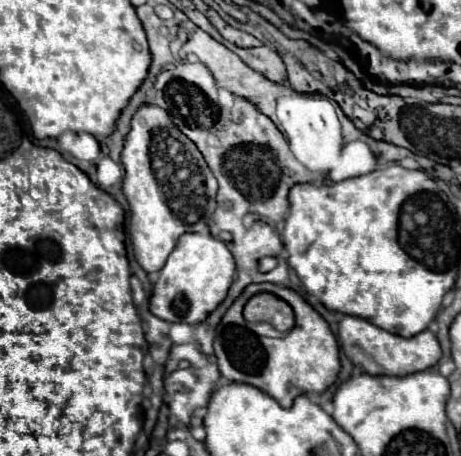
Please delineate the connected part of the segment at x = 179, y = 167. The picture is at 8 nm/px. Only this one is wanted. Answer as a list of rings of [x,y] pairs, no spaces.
[[[154,105],[136,111],[132,129],[126,135],[122,165],[126,169],[122,191],[132,211],[130,239],[134,257],[146,273],[158,273],[182,233],[210,231],[204,215],[216,209],[218,183],[196,145],[178,131],[164,109]]]

